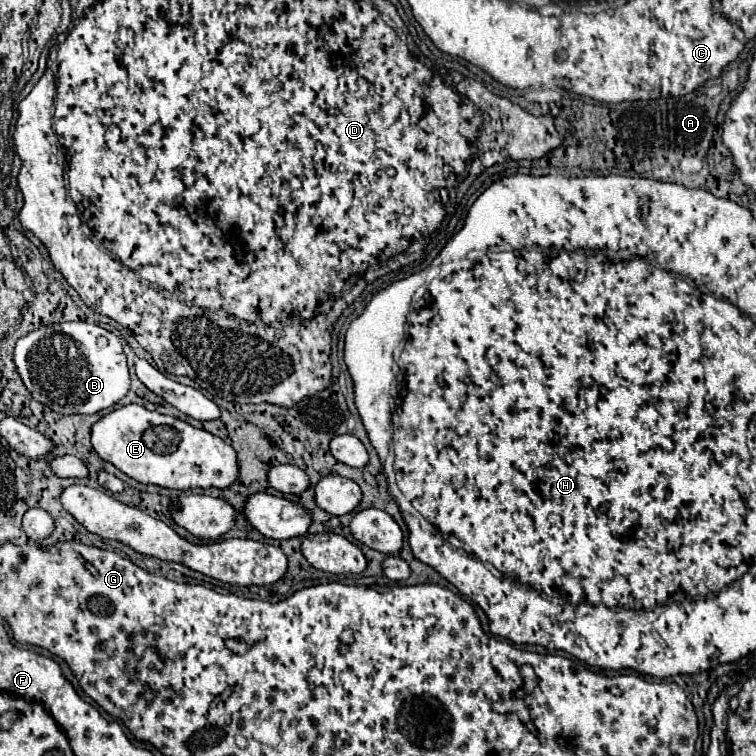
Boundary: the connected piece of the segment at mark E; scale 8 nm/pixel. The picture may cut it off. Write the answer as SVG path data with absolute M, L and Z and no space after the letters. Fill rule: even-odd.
M124 405L96 421L92 445L104 461L140 483L184 491L196 487L226 489L238 479L236 451L228 443L178 417L154 413L140 405Z

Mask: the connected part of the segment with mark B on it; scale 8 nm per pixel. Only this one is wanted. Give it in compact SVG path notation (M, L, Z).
M78 321L38 327L36 331L18 339L14 363L32 397L64 415L94 415L116 405L131 387L120 339L94 323Z

